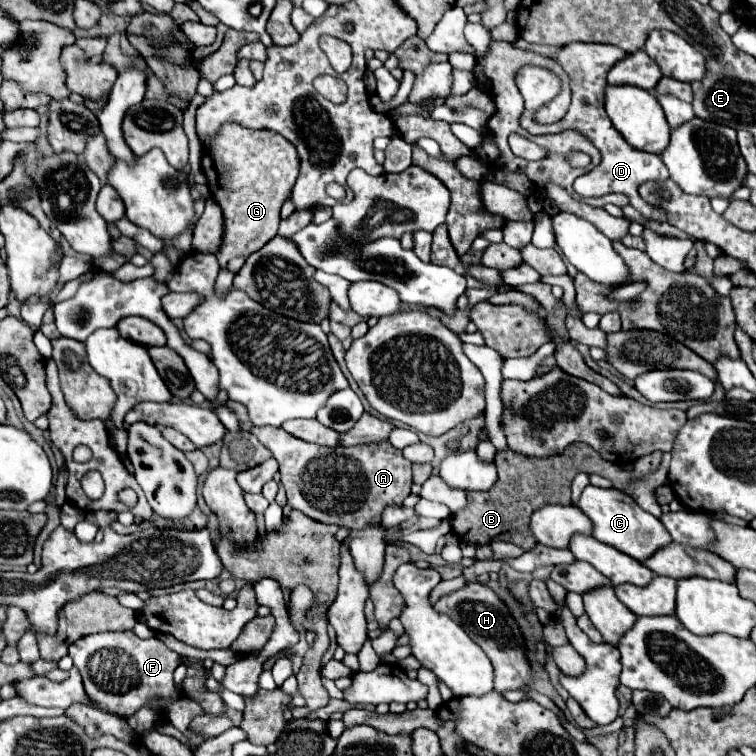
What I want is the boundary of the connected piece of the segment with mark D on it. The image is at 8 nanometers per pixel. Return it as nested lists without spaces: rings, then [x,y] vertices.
[[[571,42],[565,44],[561,50],[557,50],[555,54],[551,54],[549,58],[559,62],[561,68],[567,72],[569,76],[569,84],[571,84],[571,106],[569,112],[563,120],[559,120],[557,124],[551,126],[543,126],[537,124],[535,120],[529,118],[519,118],[521,128],[525,128],[529,134],[533,136],[543,136],[543,134],[557,134],[563,130],[575,130],[579,134],[583,134],[591,144],[595,144],[599,148],[599,152],[603,154],[603,160],[591,172],[579,176],[573,188],[579,196],[603,196],[609,193],[625,194],[631,202],[631,206],[635,210],[639,210],[643,216],[653,216],[659,222],[665,222],[665,212],[645,204],[639,198],[639,184],[645,180],[665,180],[669,178],[667,168],[663,164],[663,160],[659,158],[659,154],[651,154],[651,152],[643,152],[633,148],[631,144],[625,142],[625,138],[615,130],[615,126],[611,124],[607,112],[603,110],[603,86],[605,84],[605,76],[609,72],[609,68],[623,60],[627,56],[627,52],[623,52],[617,46],[609,46],[609,44],[585,44],[585,42]]]

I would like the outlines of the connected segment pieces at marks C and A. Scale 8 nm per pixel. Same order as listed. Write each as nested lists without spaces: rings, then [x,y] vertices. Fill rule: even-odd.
[[[589,484],[579,498],[579,510],[583,510],[585,516],[589,516],[589,520],[593,522],[593,538],[629,554],[639,562],[671,542],[671,536],[663,530],[663,524],[653,514],[641,510],[631,496],[617,488],[605,490]]]
[[[253,426],[249,432],[255,434],[279,462],[281,482],[287,490],[289,504],[313,520],[337,524],[349,530],[361,530],[365,524],[379,520],[385,506],[401,506],[411,494],[411,462],[387,440],[349,448],[323,448],[297,440],[283,428]]]

